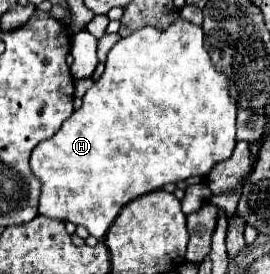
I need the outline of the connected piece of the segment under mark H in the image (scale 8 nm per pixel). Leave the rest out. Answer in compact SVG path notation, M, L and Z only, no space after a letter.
M177 18L173 24L169 24L163 30L157 26L145 26L137 32L133 32L131 36L121 38L111 48L111 52L107 56L103 76L83 96L83 106L79 110L75 110L67 118L67 122L63 122L61 130L55 136L37 144L33 154L31 154L31 168L43 184L43 192L41 192L41 200L39 200L39 214L43 214L47 218L57 218L57 220L71 220L77 226L81 224L89 230L89 234L93 234L95 238L101 240L107 234L107 230L111 228L113 220L119 216L121 208L125 204L129 204L131 200L135 200L143 194L149 194L153 190L159 190L165 184L187 180L189 176L207 176L217 162L227 160L231 156L235 144L237 144L237 140L235 140L235 112L237 112L237 102L229 96L229 78L223 72L219 72L215 68L215 64L211 62L211 56L203 44L201 26L195 26L189 20Z

